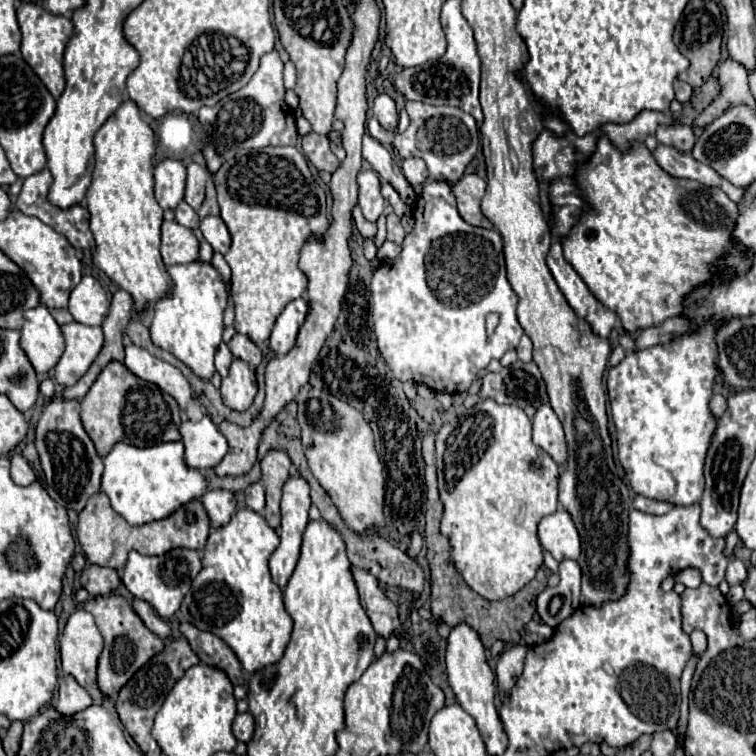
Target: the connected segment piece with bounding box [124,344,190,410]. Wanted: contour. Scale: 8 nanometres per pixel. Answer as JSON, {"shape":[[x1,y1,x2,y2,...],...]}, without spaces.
{"shape":[[134,344,126,346,124,364,134,376,156,384,160,390,170,394,180,404,182,410,186,408,186,402,190,400,190,384,178,368,170,366,164,360,154,358,150,352]]}

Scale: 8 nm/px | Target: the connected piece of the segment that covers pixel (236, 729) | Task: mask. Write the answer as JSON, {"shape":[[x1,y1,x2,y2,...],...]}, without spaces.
{"shape":[[240,712,236,714,234,718,234,724,232,724,232,732,238,740,242,742,248,742,254,734,254,716,250,712]]}

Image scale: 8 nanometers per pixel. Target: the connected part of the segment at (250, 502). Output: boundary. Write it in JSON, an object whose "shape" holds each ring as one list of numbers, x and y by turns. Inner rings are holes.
{"shape":[[254,482,250,484,246,490,244,490,244,496,246,496,246,506,254,512,262,512,264,508,264,488,260,482]]}

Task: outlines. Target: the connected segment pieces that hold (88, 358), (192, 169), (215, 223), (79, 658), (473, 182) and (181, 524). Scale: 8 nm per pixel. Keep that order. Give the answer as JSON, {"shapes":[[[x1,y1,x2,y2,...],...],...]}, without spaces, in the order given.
{"shapes":[[[80,322,64,324,62,334,66,340,66,350,60,356,54,370,56,370,56,380,68,388,86,374,86,370,90,368,90,364,94,362,94,358,102,348,104,334,100,326,92,328]],[[188,164,188,176,186,176,186,194,184,194,184,200,194,208,198,210,200,204,204,202,204,184,206,184,206,178,210,178,208,170,198,166,198,164]],[[206,216,200,222,200,230,202,230,206,242,214,248,214,252,226,254,230,250,230,232,220,216]],[[76,610,68,622,66,622,66,628,62,632,62,638,60,638,60,658,62,658,62,670,70,676,74,676,78,680,80,686,86,688,86,692,96,700,96,702,102,702,106,696,98,690,98,682,96,682,96,668,98,668,98,656,102,652,102,634,92,618,92,614,88,614,86,610]],[[466,174,452,186,462,220,472,226,492,228,490,222,480,212,480,200,484,196,484,190,486,190,486,182,476,174]],[[104,492,90,496,86,508,78,516,78,526,76,526,76,536,82,544,82,550,88,562,96,566,110,566,114,570,120,570,126,566,126,558,130,550,138,550,140,554,148,554,148,556,160,556,174,548,204,550,208,534,210,534,210,518,200,500,180,506,174,514,170,514,170,518,148,522,136,528,136,526,130,526,118,512,112,510,110,500]]]}

